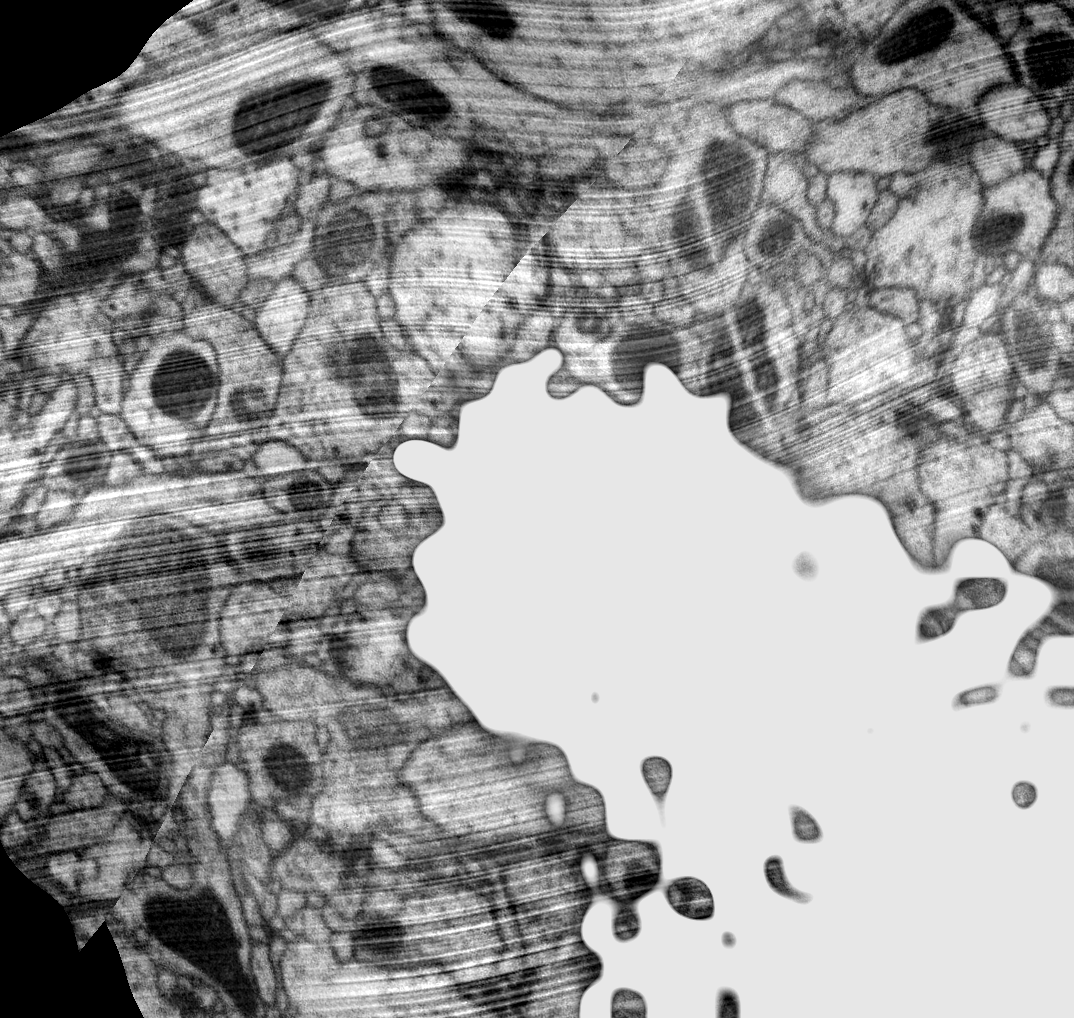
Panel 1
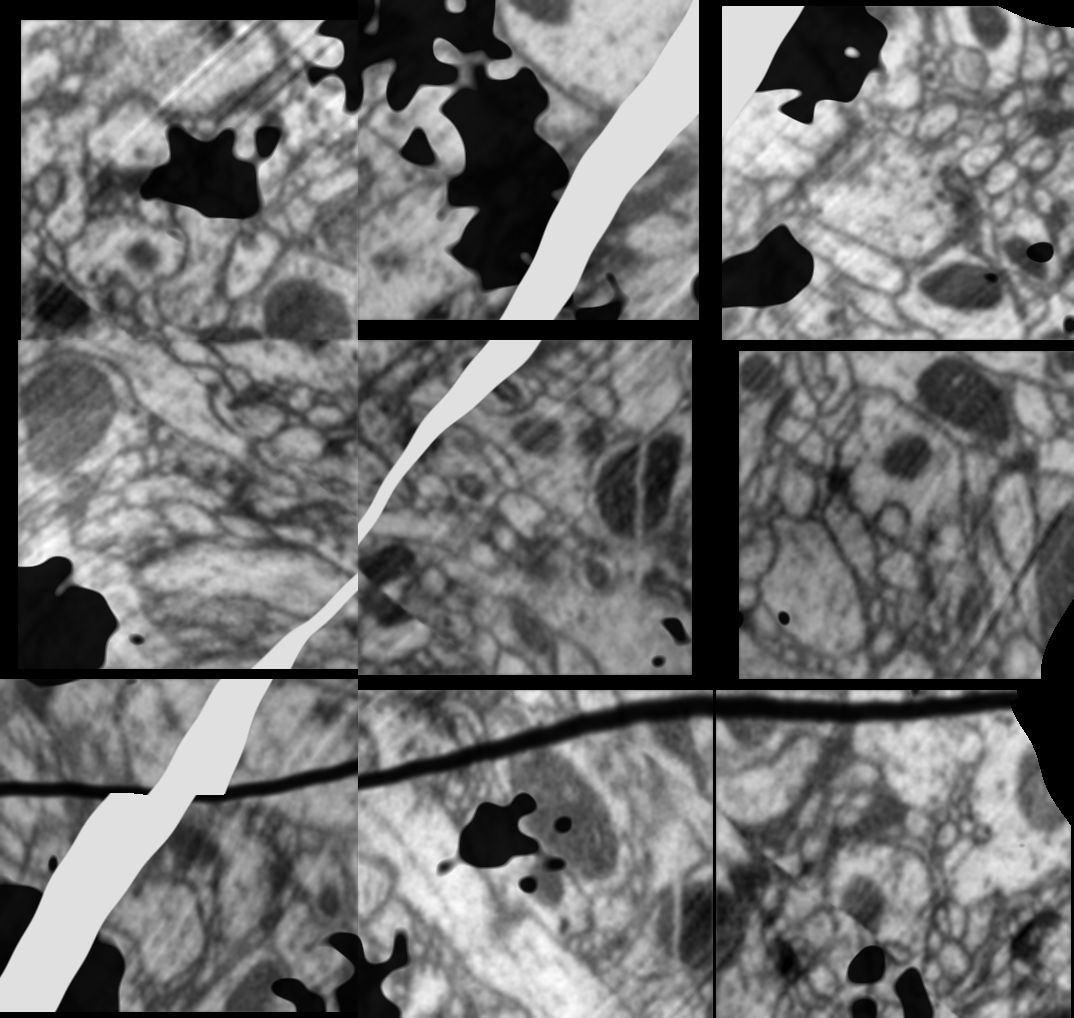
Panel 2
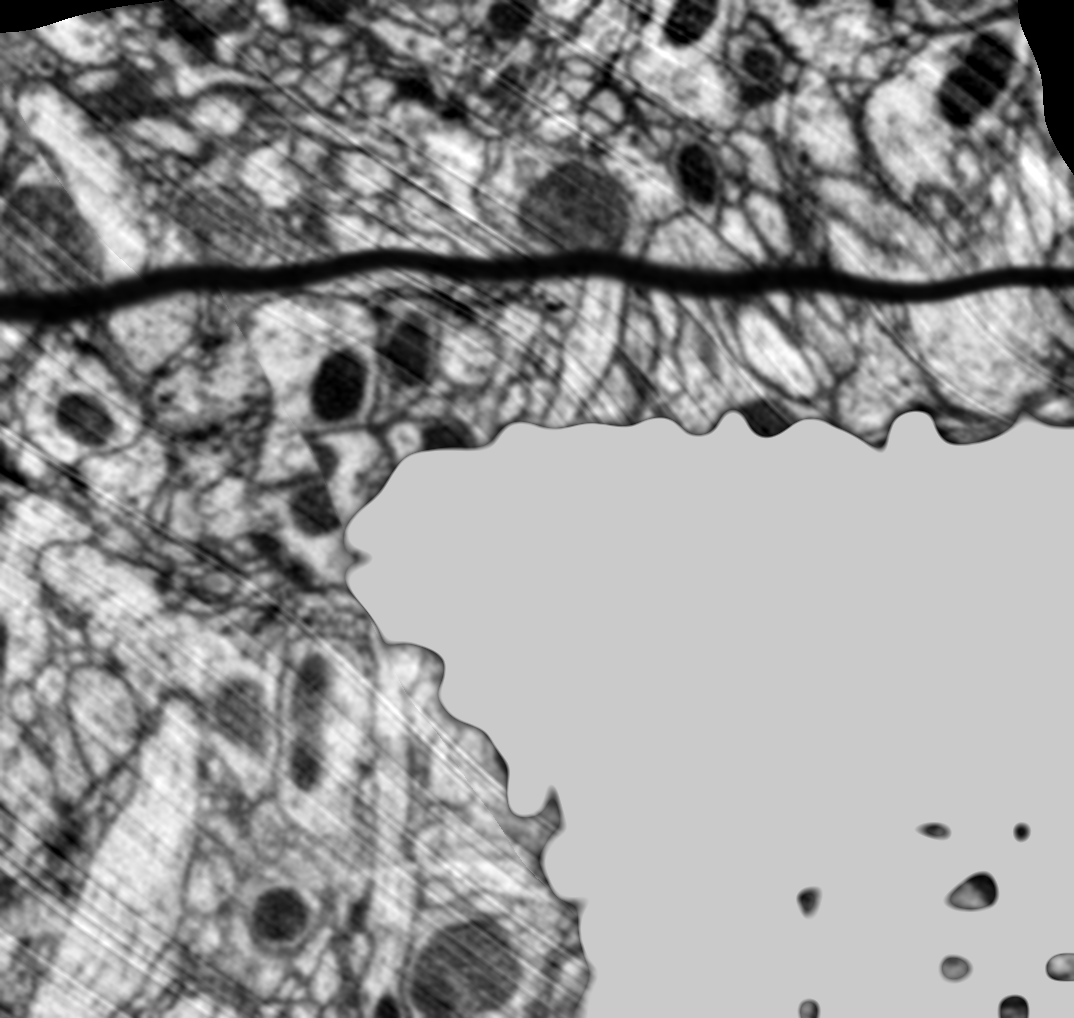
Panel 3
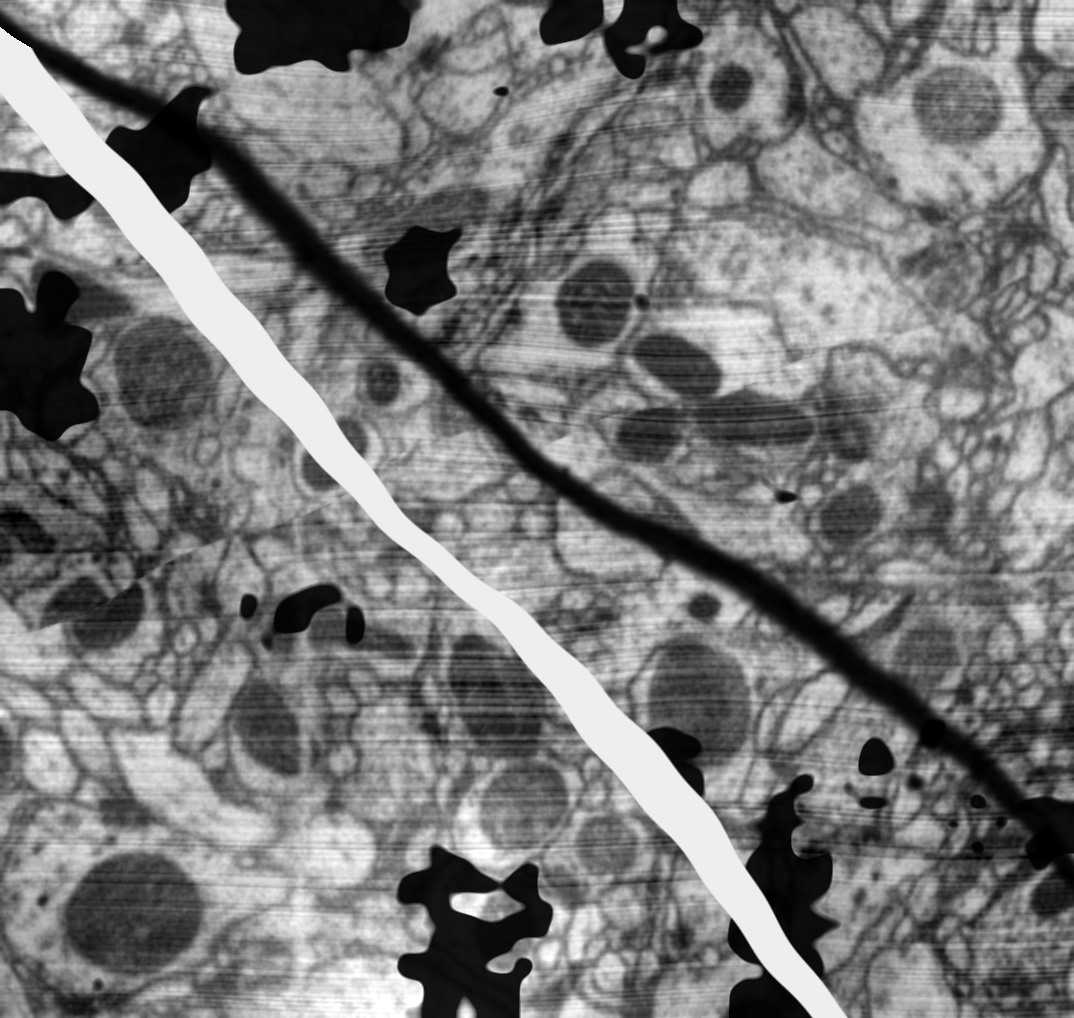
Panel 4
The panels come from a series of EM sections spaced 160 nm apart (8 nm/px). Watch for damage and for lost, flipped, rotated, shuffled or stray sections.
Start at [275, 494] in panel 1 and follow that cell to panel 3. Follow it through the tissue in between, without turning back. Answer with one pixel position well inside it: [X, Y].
[639, 339]

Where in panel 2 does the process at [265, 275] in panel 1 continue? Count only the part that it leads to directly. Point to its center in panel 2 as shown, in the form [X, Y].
[319, 192]

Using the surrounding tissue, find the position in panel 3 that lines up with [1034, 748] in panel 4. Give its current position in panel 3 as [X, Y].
[612, 54]

